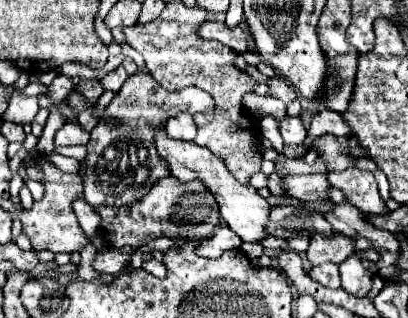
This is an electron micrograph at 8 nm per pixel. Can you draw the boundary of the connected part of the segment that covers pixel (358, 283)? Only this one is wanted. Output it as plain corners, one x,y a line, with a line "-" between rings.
359,251
339,265
339,273
341,273
341,287
347,293
357,295
357,297
367,297
373,277
371,277
371,271
363,267

